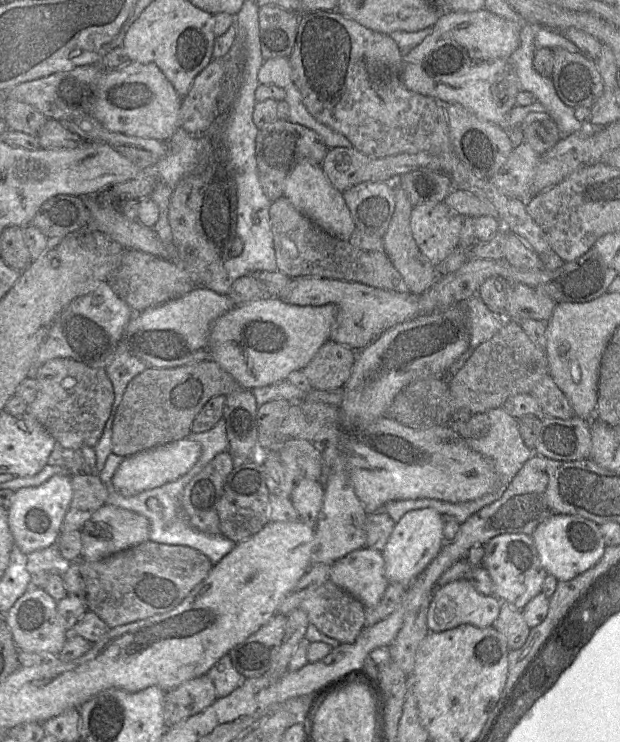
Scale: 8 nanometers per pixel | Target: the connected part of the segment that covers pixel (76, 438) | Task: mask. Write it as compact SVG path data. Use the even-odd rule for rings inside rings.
M70 358L47 361L38 370L36 399L27 412L54 437L63 448L94 449L98 443L114 401L113 385L104 368L91 368Z

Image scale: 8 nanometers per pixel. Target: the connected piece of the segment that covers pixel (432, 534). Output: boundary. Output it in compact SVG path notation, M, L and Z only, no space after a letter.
M431 508L407 512L395 524L382 551L388 582L408 587L438 555L444 543L441 514Z

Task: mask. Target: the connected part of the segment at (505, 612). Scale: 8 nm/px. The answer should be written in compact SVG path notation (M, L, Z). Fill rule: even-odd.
M501 602L499 615L492 626L505 637L509 650L520 648L530 632L522 611L508 602Z

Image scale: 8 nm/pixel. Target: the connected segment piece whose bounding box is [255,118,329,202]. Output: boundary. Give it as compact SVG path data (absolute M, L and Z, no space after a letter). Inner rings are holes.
M278 118L258 131L256 136L256 164L259 182L266 196L273 202L283 197L284 182L294 167L304 161L321 166L329 148L313 130Z

